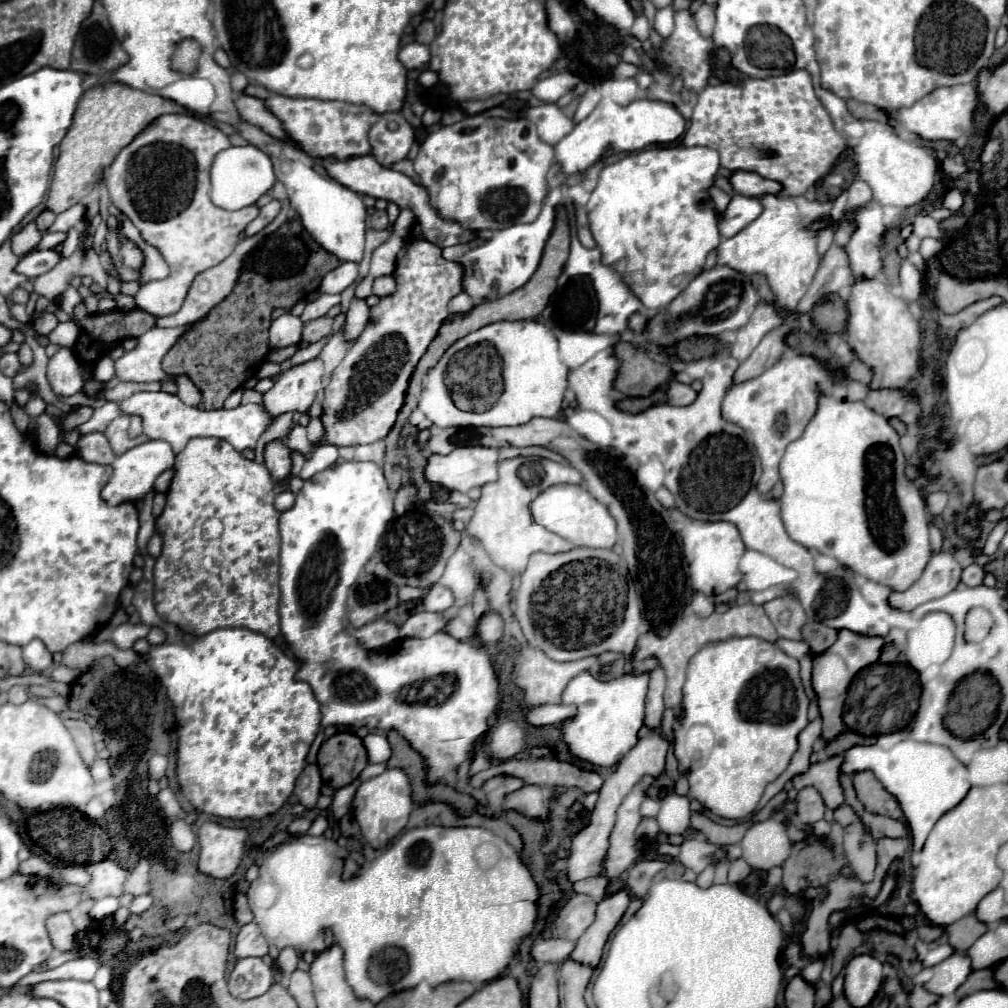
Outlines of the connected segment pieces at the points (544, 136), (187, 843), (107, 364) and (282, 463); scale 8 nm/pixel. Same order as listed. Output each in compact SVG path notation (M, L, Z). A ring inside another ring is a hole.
M543 104L537 108L529 108L527 118L537 126L539 138L549 146L555 146L563 136L567 136L577 126L577 122L567 118L557 104Z
M177 818L173 822L173 828L171 828L171 836L173 836L173 844L179 848L179 850L191 850L191 846L195 844L195 836L191 834L191 828L181 820Z
M103 356L103 358L97 362L97 366L95 366L93 378L99 380L99 382L111 380L111 378L115 376L115 366L113 366L113 364L115 364L115 362L113 362L109 356Z
M273 440L273 442L265 444L263 458L265 458L265 466L269 468L275 482L283 480L289 474L289 470L291 470L291 452L285 446L283 440Z

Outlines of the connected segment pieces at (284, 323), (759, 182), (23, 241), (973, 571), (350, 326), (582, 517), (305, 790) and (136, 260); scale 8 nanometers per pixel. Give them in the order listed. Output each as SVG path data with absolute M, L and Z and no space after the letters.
M291 312L279 316L277 320L273 320L269 328L271 348L285 348L297 344L301 340L301 330L303 330L303 322L299 316L293 316Z
M737 170L731 174L731 186L735 192L743 194L743 196L761 196L765 192L773 192L777 194L781 190L781 186L773 180L765 180L761 176L757 176L755 172L745 172L745 170Z
M27 222L17 234L13 234L11 236L11 248L13 248L13 252L17 254L17 256L21 256L21 254L25 254L25 252L29 252L39 240L33 240L33 230L37 228L37 224L35 222Z
M971 564L971 566L967 566L967 568L963 570L961 582L963 582L965 586L979 586L979 584L983 582L983 576L985 576L983 568L977 566L977 564Z
M353 298L351 306L347 310L347 322L345 322L345 336L347 338L357 338L363 330L365 324L369 322L369 306L365 304L365 300Z
M579 484L549 486L529 504L529 510L537 524L573 542L574 548L613 548L617 540L615 520L609 516L609 510L593 496L589 496L589 492Z
M307 764L295 782L293 794L307 810L313 810L319 798L319 788L321 788L321 776L317 772L317 764Z
M119 239L120 255L127 266L131 266L133 270L137 270L143 264L143 254L141 251L129 240Z

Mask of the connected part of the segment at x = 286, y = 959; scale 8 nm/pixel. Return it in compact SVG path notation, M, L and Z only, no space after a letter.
M291 946L283 948L281 954L279 954L279 958L277 958L277 962L279 962L279 966L281 966L281 972L283 972L285 976L289 976L289 974L297 968L297 960L299 960L299 954L297 954Z

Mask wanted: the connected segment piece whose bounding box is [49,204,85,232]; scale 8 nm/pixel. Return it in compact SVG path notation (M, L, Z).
M77 204L77 206L71 206L69 210L57 214L53 226L49 228L49 232L67 232L69 228L73 228L75 224L79 224L83 220L83 214L85 214L85 206L83 204Z

